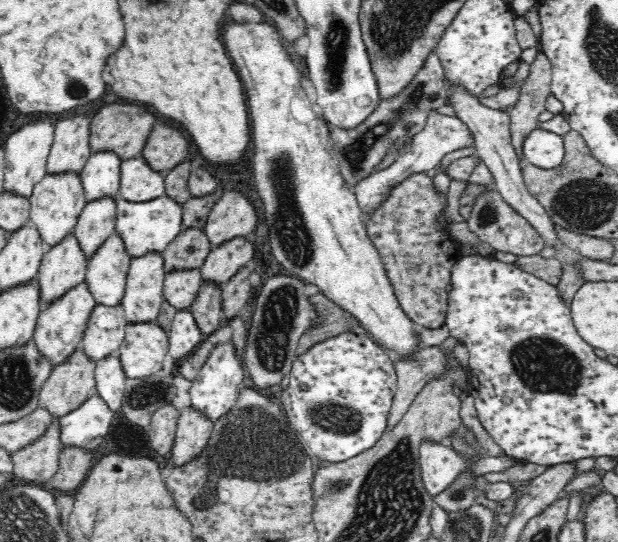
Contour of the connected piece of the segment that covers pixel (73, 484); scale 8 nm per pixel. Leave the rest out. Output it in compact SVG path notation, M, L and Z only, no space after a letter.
M67 447L63 448L59 456L58 470L55 475L43 483L48 489L59 489L59 491L76 490L87 473L93 467L94 451L85 448Z

